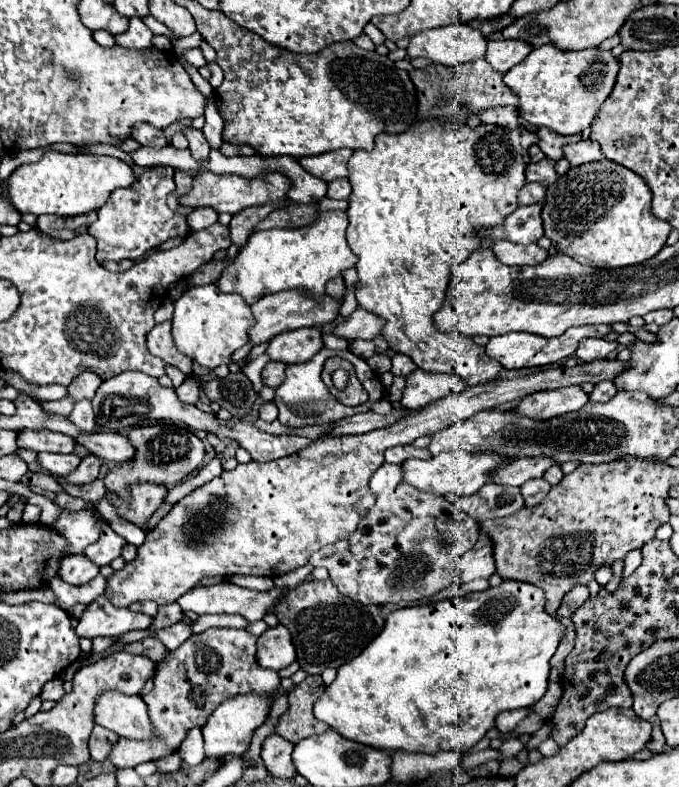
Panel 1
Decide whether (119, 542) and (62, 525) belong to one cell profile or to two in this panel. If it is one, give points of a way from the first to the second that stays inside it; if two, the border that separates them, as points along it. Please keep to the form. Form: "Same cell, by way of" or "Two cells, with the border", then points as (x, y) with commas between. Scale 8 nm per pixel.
Two cells, with the border (83, 554), (88, 545), (95, 543), (99, 539), (101, 533), (101, 527), (99, 526), (98, 521), (99, 520)

